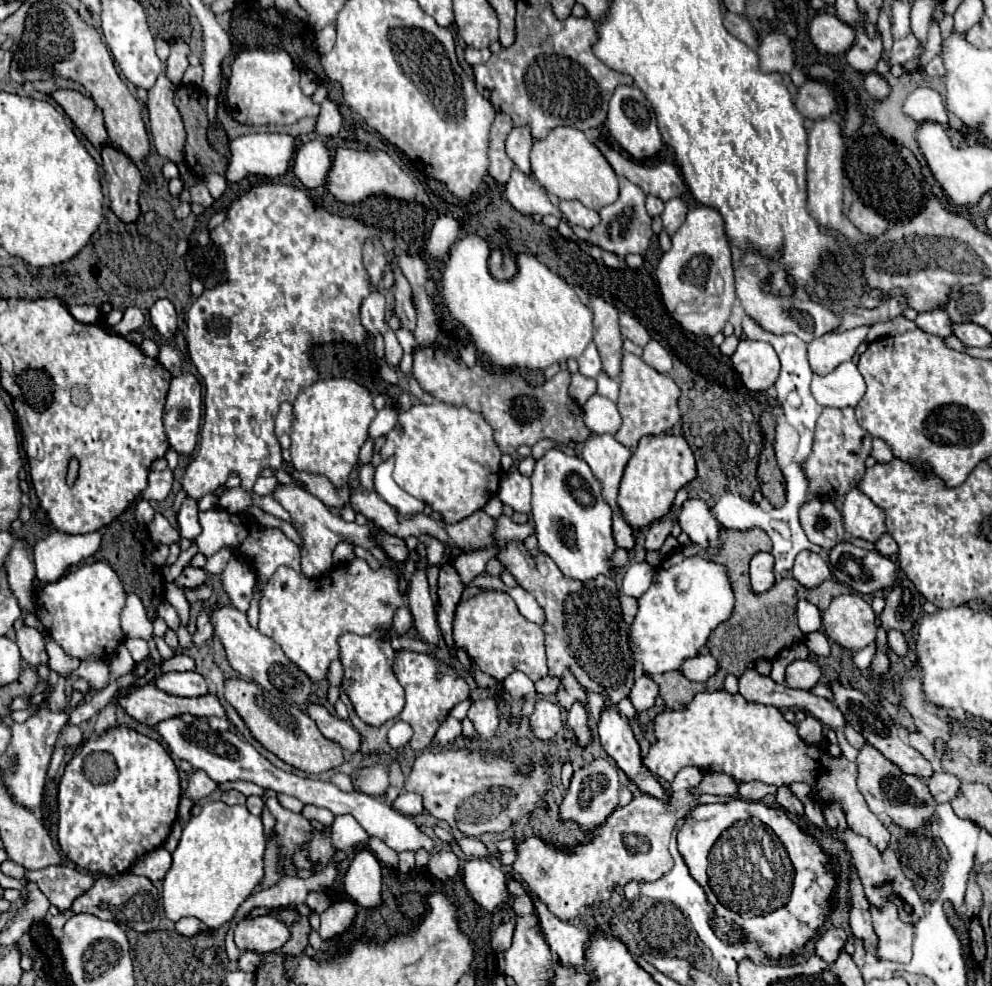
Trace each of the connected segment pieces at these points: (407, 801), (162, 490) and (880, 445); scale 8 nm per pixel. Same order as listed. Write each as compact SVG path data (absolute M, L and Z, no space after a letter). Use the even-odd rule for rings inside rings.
M404 792L396 798L396 810L400 810L402 814L408 814L408 816L414 816L414 814L420 814L424 810L422 806L422 796L420 794L414 794L414 792Z
M166 468L162 472L150 472L148 488L142 492L142 498L162 502L162 500L168 498L168 494L172 490L172 484L174 484L174 474L172 474L170 468Z
M874 438L872 440L872 456L878 460L878 462L890 462L894 458L890 446L882 440L882 438Z

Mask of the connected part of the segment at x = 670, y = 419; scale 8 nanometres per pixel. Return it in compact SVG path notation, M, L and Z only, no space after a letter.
M624 352L622 374L620 374L620 398L618 398L618 410L622 414L622 426L616 432L616 440L620 444L624 444L626 448L634 450L642 436L662 434L662 432L672 430L672 426L680 420L680 412L676 406L678 396L680 396L680 390L672 378L656 372L654 368L644 364L642 358Z

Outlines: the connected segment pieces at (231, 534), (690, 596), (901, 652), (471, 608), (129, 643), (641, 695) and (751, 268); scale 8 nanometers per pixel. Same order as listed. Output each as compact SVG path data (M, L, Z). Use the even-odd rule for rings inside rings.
M212 508L206 512L198 514L202 532L200 536L196 536L196 546L204 556L212 556L216 554L220 548L228 546L230 550L234 550L238 556L246 556L252 562L252 568L256 570L256 584L260 588L264 588L264 584L268 582L268 578L276 572L278 566L286 564L292 566L294 570L300 570L300 548L288 540L280 530L270 530L270 528L262 528L254 518L248 516L232 516L226 510L220 508Z
M692 556L668 570L654 570L656 580L638 598L638 616L630 626L630 638L636 646L634 660L642 664L644 674L664 674L680 670L684 658L698 654L708 634L732 614L734 594L726 568Z
M892 630L892 632L888 634L888 644L890 644L890 650L894 650L900 658L908 654L908 642L906 642L906 638L902 636L902 632Z
M484 590L458 604L454 616L454 642L458 648L466 650L470 662L476 668L496 678L498 682L508 678L516 668L532 682L538 682L548 672L544 630L538 624L528 622L518 612L514 600L500 590Z
M126 638L124 644L126 644L128 652L132 654L132 658L136 662L142 662L142 660L148 658L148 644L146 644L146 640L142 640L142 638Z
M640 674L634 682L634 688L630 692L630 702L634 704L636 712L646 712L654 706L654 700L658 696L658 686L644 674Z
M750 250L744 252L744 258L740 260L740 264L738 266L734 264L734 276L736 276L736 296L742 304L742 308L768 332L774 332L774 334L794 332L804 342L812 342L814 338L836 330L838 322L842 322L842 318L838 318L838 314L834 314L832 310L828 310L822 304L812 302L808 298L800 298L800 296L786 298L786 296L766 294L762 284L768 280L770 268L768 268L768 260L758 252L750 252Z

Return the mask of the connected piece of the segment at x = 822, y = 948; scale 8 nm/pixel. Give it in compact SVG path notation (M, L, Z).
M828 928L816 940L816 954L824 962L836 962L844 946L846 946L846 932L840 928Z

